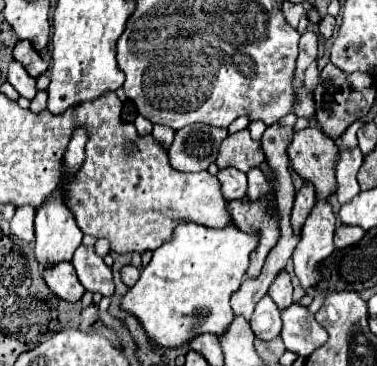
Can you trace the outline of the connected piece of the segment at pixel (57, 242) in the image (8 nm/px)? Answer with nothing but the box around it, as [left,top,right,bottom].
[36,192,82,270]

